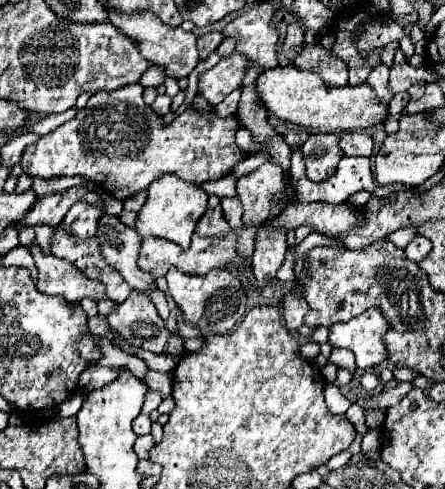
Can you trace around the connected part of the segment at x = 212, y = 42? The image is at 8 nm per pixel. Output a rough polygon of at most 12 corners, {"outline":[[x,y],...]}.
{"outline":[[212,30],[198,38],[200,60],[222,42],[222,32]]}

